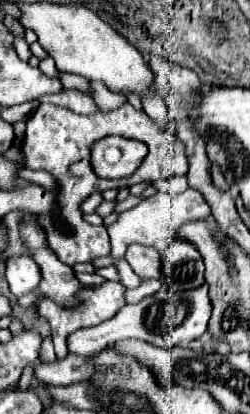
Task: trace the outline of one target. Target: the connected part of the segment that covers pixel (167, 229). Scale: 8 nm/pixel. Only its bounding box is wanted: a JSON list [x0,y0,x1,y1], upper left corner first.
[108,187,210,261]

